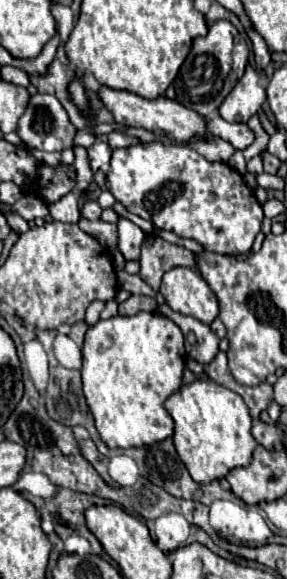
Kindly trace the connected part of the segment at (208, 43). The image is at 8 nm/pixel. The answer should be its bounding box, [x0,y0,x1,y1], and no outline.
[166,20,250,116]

